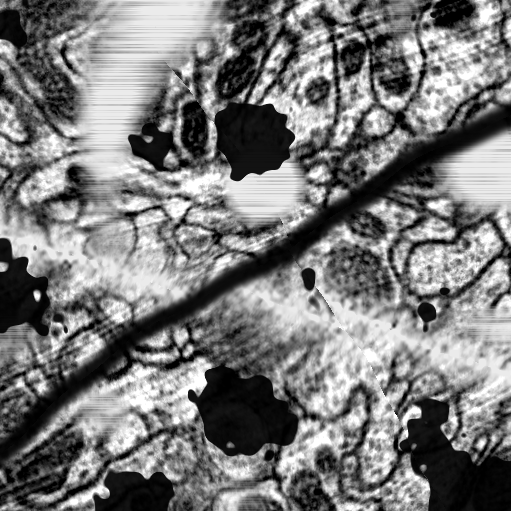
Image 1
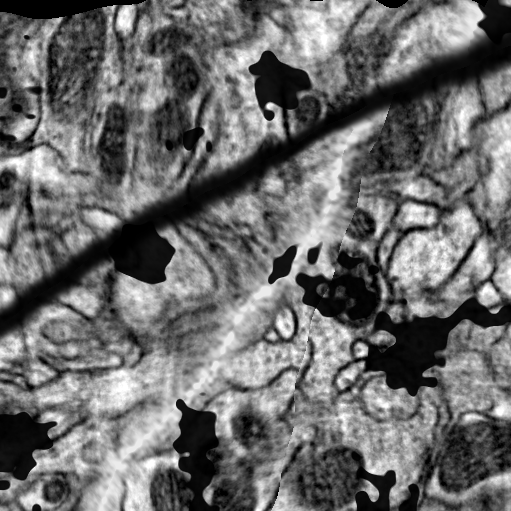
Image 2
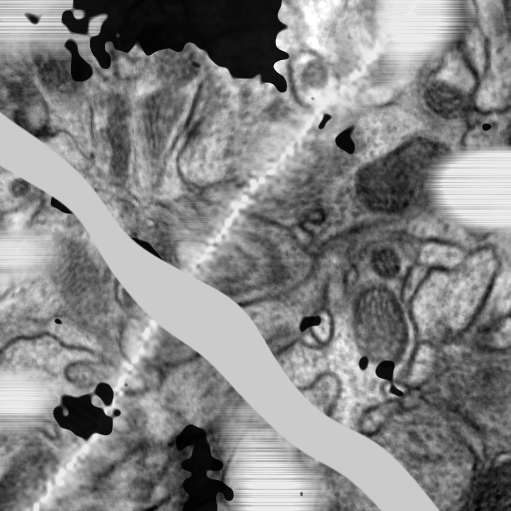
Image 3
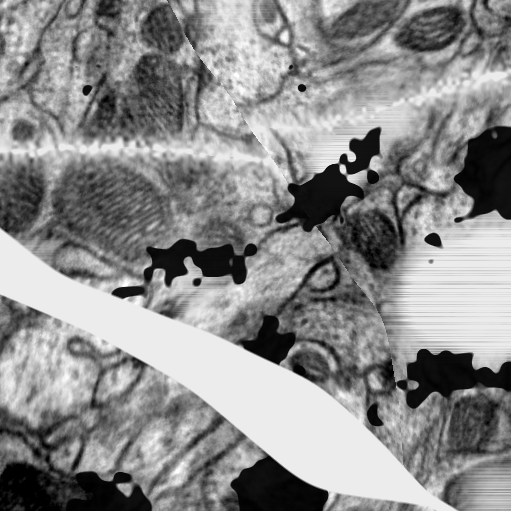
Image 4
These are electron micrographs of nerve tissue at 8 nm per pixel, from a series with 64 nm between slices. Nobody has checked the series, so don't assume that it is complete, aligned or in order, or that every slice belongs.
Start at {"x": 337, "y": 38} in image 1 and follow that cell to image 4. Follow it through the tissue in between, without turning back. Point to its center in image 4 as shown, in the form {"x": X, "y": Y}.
{"x": 268, "y": 19}

